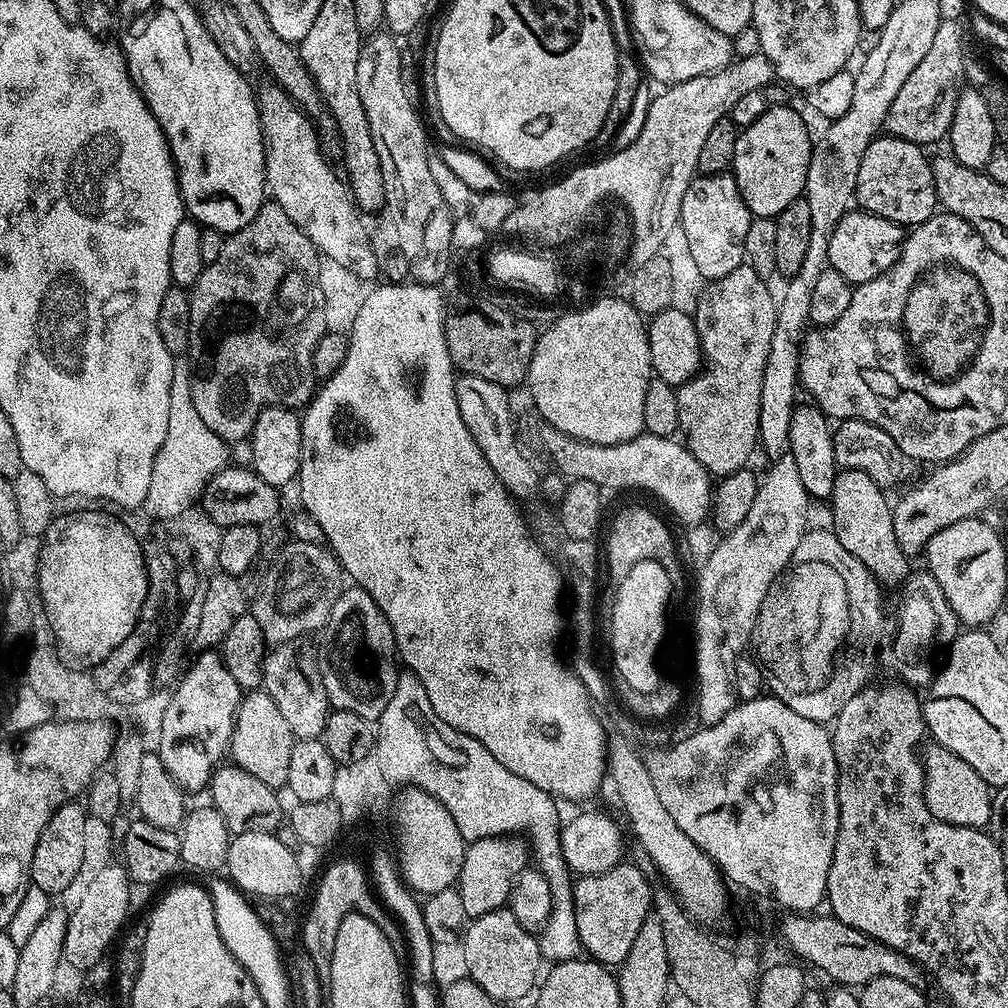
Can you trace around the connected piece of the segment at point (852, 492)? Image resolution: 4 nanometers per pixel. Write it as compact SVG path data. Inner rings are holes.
M840 468L834 478L834 490L830 497L832 504L832 524L830 530L874 574L881 585L899 585L909 575L910 557L898 546L898 537L894 535L894 518L892 504L887 500L885 489L870 478L870 474L862 474L862 470Z

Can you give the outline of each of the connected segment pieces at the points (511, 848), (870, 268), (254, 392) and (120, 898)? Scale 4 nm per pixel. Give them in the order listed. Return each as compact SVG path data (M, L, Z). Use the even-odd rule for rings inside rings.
M519 835L491 836L471 841L464 849L458 887L462 898L462 910L469 918L475 918L505 907L512 889L512 880L523 868L529 867L530 848Z
M849 210L830 234L828 267L838 270L850 285L865 284L878 278L894 262L900 260L900 247L904 245L905 229L881 216L871 216L863 210Z
M265 202L258 210L258 214L254 214L251 222L242 226L242 230L231 233L225 239L218 258L214 262L205 264L198 282L192 285L188 298L190 302L190 342L186 356L190 361L194 410L198 410L202 422L206 422L206 426L210 426L210 430L214 430L214 434L218 434L218 438L222 438L226 442L247 440L251 437L254 422L263 408L279 405L281 408L300 410L307 406L312 401L312 397L316 395L318 377L312 365L312 359L318 342L328 331L323 305L326 293L324 293L323 286L320 285L320 263L322 263L320 253L316 251L310 238L306 238L306 234L302 234L302 230L298 230L298 226L294 226L294 222L286 214L286 210L282 210L282 206L275 202Z
M113 862L104 868L98 877L93 879L86 893L83 894L81 903L69 911L69 918L65 940L63 942L63 961L78 970L78 972L88 971L90 966L99 964L107 955L112 940L123 929L123 922L130 908L130 892L132 881L128 877L128 871L122 864Z

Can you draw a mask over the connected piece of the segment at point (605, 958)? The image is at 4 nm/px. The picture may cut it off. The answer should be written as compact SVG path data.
M621 862L602 874L579 877L572 886L574 918L581 949L597 964L619 966L630 954L630 945L653 911L652 884L632 862Z

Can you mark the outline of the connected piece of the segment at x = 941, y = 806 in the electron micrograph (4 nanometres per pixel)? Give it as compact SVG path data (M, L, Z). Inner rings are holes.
M932 742L929 745L928 749L926 749L927 747L923 749L922 763L924 766L924 801L930 814L934 814L934 818L938 818L942 822L983 829L994 810L993 793L990 791L989 784L981 778L978 770L974 770L974 766L970 766L970 762L962 762L962 758L958 758L950 750L943 748L941 744Z

